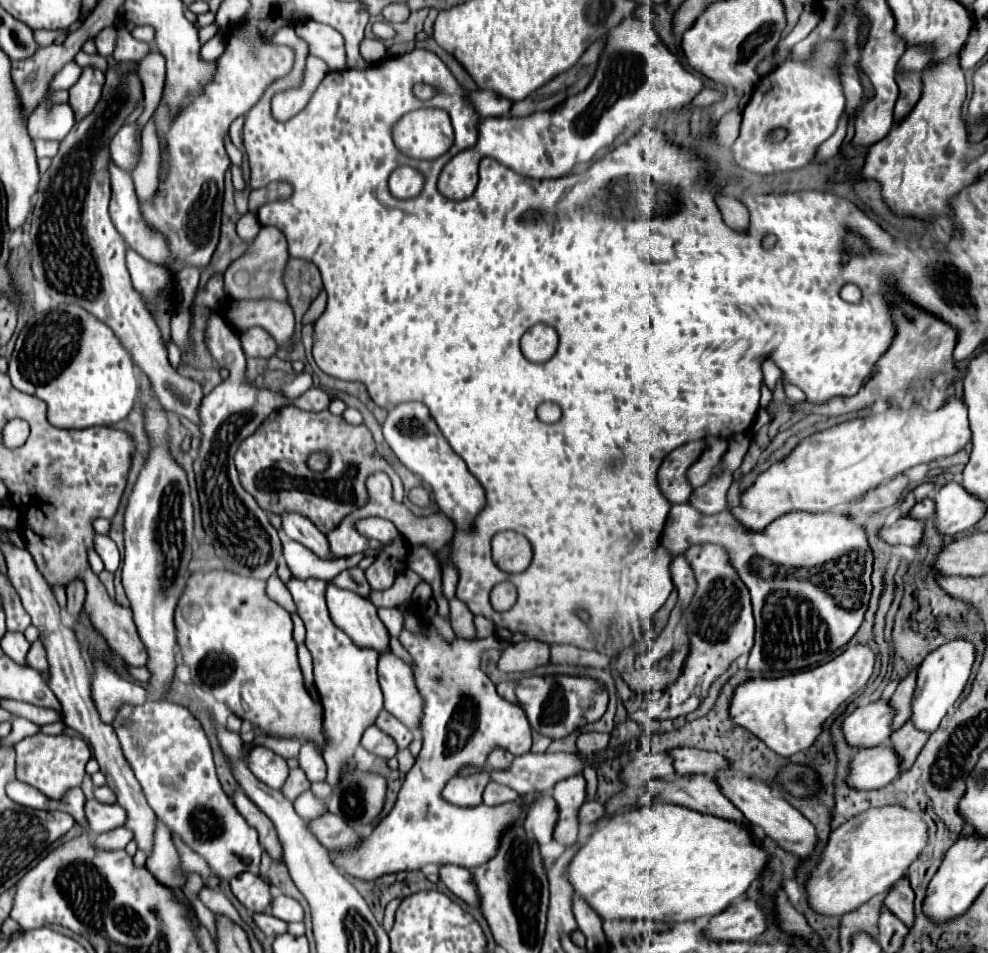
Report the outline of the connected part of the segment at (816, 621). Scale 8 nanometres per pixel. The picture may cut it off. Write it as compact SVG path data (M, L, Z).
M683 503L671 507L660 542L673 557L683 555L691 545L701 543L717 543L729 551L729 557L743 583L749 587L753 601L757 629L755 645L747 661L747 669L753 675L781 677L803 669L811 669L827 661L829 655L847 645L863 623L863 615L867 611L873 589L873 551L867 543L865 529L853 523L851 517L845 513L789 513L775 519L761 533L755 533L745 529L729 511L717 515L701 515L695 507Z

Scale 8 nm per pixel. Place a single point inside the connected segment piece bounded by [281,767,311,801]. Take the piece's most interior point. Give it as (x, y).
(296, 783)

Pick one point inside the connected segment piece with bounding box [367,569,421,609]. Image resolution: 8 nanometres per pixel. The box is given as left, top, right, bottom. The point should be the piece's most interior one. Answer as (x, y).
(400, 592)

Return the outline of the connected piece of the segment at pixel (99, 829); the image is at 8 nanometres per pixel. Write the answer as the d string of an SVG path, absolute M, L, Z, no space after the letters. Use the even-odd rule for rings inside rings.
M95 799L85 803L85 819L87 819L87 829L93 835L111 831L115 827L121 827L127 819L125 809L119 805L103 805Z

